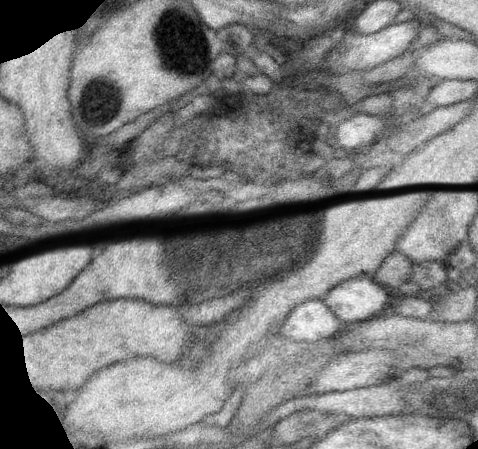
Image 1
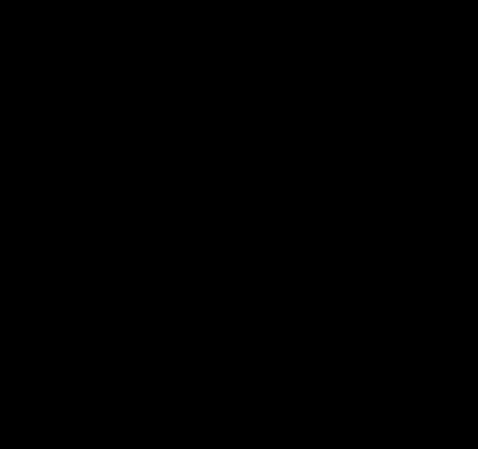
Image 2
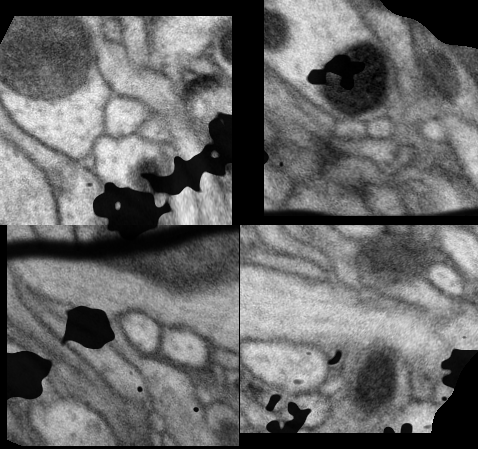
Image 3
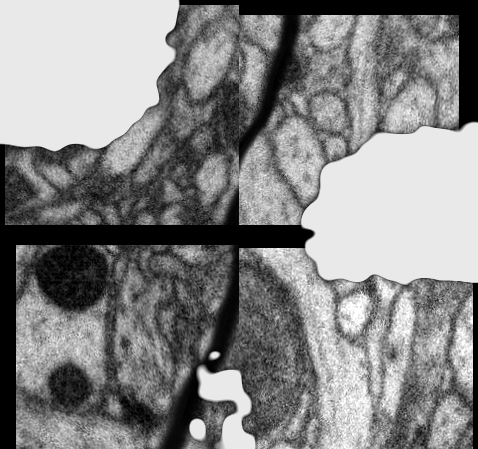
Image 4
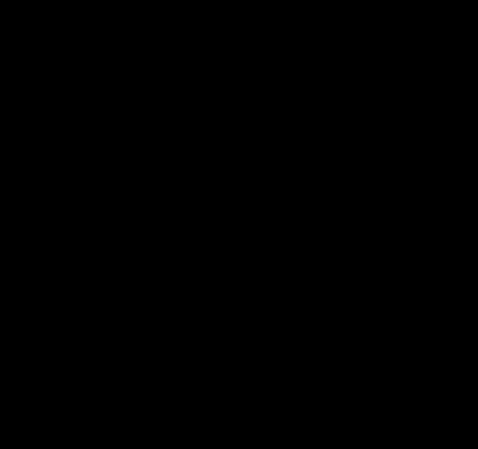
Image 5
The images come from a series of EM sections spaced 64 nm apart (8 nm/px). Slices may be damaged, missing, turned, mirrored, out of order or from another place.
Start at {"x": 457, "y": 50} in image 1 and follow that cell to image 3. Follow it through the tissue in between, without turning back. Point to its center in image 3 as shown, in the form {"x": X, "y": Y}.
{"x": 477, "y": 262}

